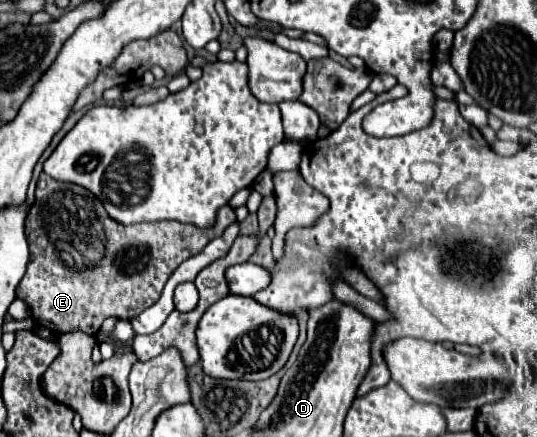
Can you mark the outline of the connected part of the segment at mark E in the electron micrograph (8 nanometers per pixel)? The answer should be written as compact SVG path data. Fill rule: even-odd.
M40 174L36 200L24 224L30 244L30 262L24 278L16 288L16 296L28 302L30 316L36 324L46 326L58 334L80 330L88 336L94 336L106 318L114 316L132 320L134 316L150 308L160 298L170 274L184 260L198 254L210 240L222 236L222 232L234 222L234 210L230 206L224 206L216 214L216 224L212 224L212 228L196 228L194 224L180 224L172 220L124 226L106 214L102 202L90 190Z

